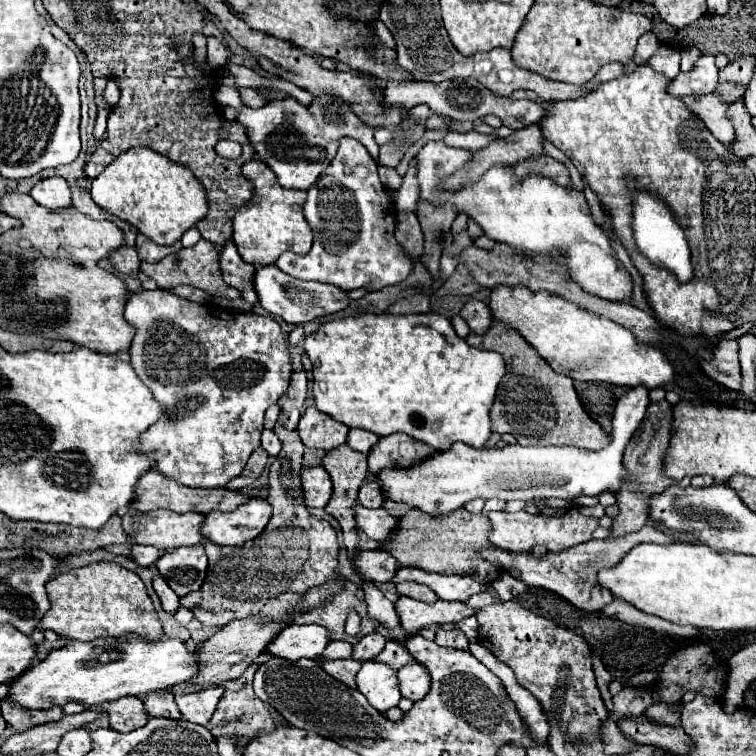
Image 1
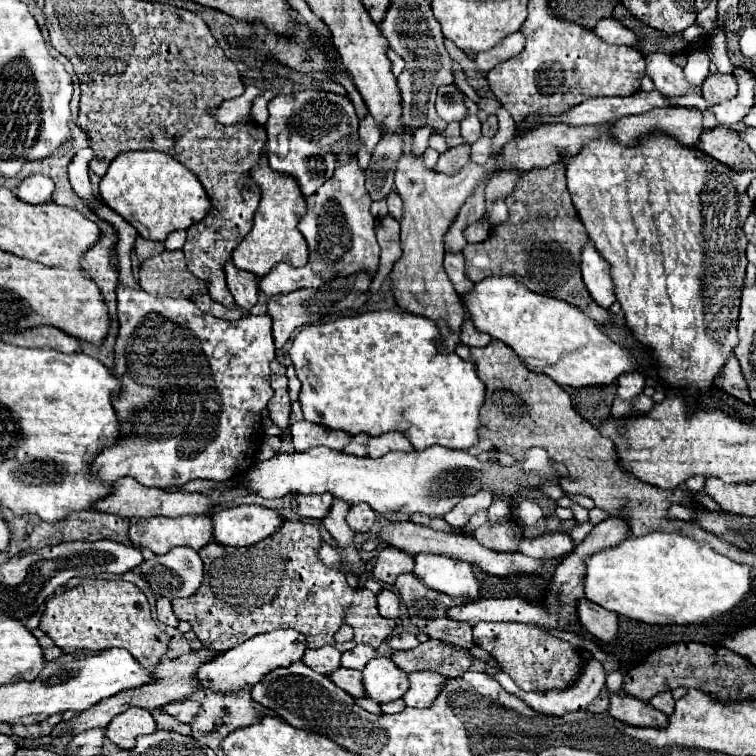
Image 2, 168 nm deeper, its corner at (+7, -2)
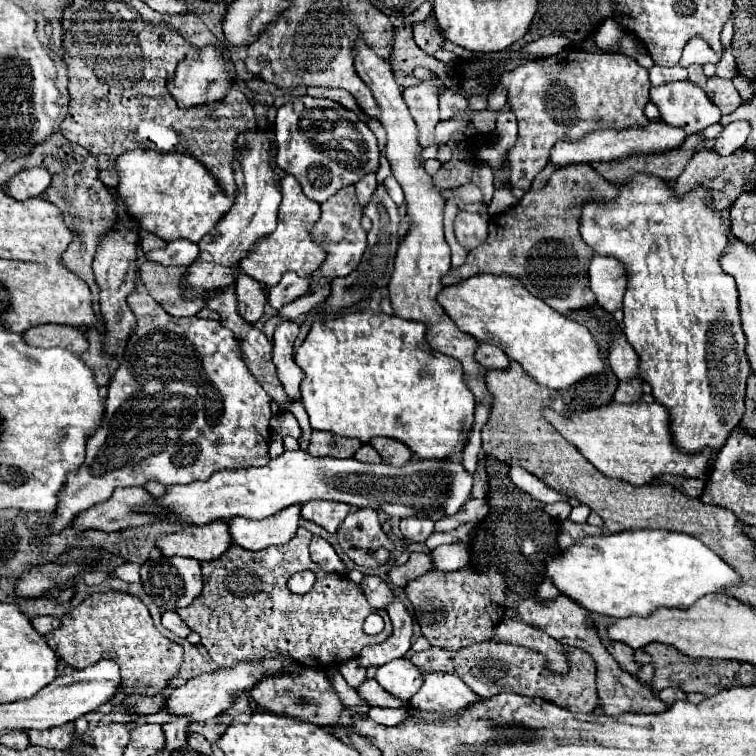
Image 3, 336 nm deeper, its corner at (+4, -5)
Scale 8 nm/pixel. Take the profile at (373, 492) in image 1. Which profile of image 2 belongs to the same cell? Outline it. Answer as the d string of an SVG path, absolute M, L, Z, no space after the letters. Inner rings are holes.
M352 504L346 520L354 532L368 532L376 520L376 514L368 504Z

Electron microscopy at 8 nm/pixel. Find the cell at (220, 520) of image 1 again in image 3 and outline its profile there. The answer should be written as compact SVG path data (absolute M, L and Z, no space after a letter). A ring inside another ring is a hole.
M291 505L261 521L253 521L247 517L233 517L229 521L229 531L235 545L249 551L261 551L273 545L277 547L287 543L299 529L299 519L301 519L301 505Z

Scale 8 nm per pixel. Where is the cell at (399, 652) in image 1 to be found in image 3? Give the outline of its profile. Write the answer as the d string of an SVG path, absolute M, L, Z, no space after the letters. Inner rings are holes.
M495 641L473 643L457 651L431 647L427 651L411 653L411 661L427 673L443 671L443 673L459 675L479 697L485 697L485 699L491 699L491 695L499 695L499 691L515 691L517 695L525 695L525 697L541 697L569 711L593 713L593 709L597 707L595 663L591 655L587 655L581 649L567 647L565 655L569 661L569 671L565 675L549 671L547 661L539 651L511 645L511 643L495 643Z

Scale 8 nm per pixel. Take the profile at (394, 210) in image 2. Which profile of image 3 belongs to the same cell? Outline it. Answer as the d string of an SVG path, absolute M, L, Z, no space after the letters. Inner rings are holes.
M389 175L389 177L383 181L383 185L385 185L385 189L387 189L389 197L391 197L397 205L403 205L403 191L401 191L401 187L399 187L397 179L395 179L393 175Z

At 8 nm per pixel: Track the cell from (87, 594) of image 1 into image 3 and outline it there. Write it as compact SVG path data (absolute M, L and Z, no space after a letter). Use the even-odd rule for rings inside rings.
M121 591L87 597L63 617L59 629L45 635L45 641L73 669L85 669L101 659L113 659L121 669L123 681L119 693L123 695L141 693L155 697L177 677L183 663L183 647L157 631L147 607L137 597Z

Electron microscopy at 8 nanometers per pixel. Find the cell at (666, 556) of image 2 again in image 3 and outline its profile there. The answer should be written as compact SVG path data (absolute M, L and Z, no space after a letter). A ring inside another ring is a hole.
M631 529L619 533L587 535L575 541L571 547L563 549L557 557L547 559L545 577L551 579L551 583L565 597L577 601L577 605L581 605L583 609L609 617L629 617L629 615L647 617L657 607L685 609L707 593L723 593L727 585L739 583L739 575L699 539L685 533L655 531L655 529Z

